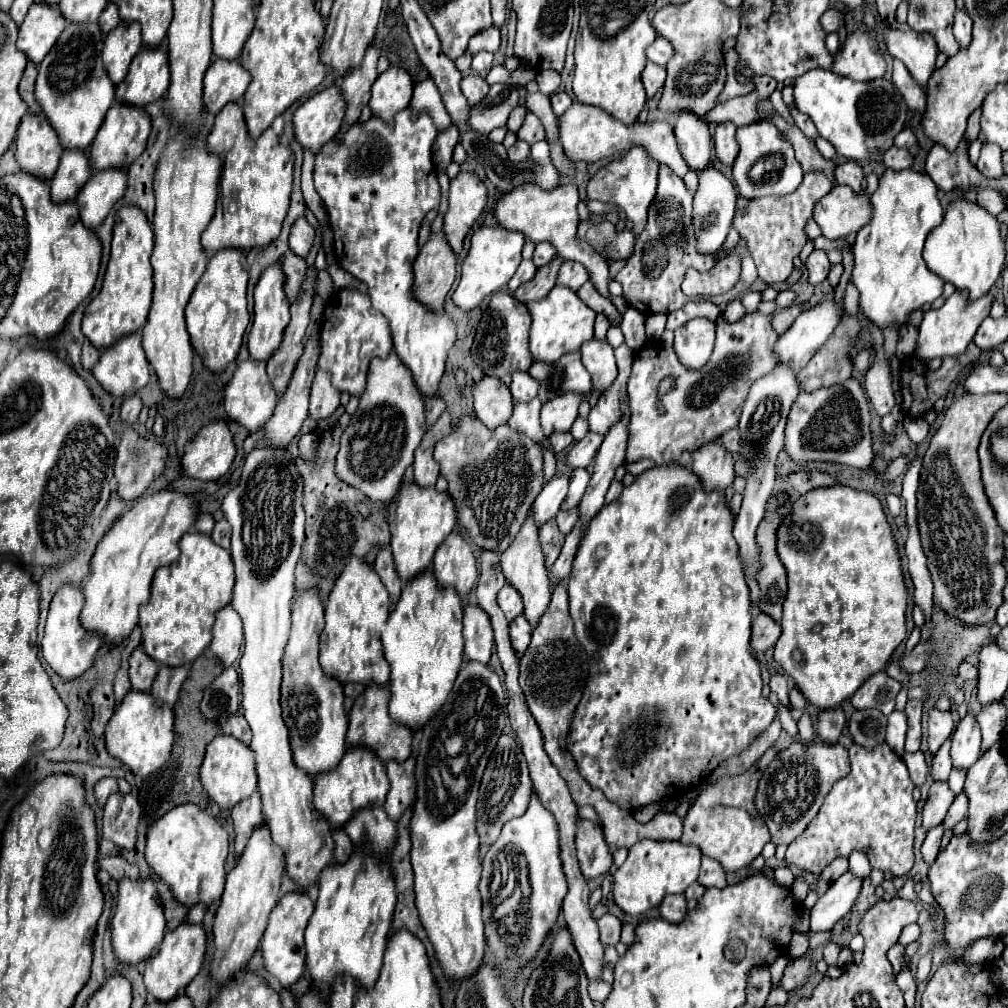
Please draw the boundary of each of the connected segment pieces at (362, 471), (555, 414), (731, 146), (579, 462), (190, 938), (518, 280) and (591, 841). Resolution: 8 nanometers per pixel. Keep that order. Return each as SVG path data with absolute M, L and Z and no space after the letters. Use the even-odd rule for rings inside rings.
M391 353L387 359L375 357L369 367L367 387L349 427L341 435L341 449L335 457L335 475L359 489L371 501L391 501L403 481L405 469L413 463L413 451L425 437L425 401L401 359Z
M563 393L547 401L541 409L541 427L549 437L553 431L569 431L577 419L579 403L583 401L581 393Z
M719 123L715 127L715 135L713 135L715 155L727 167L731 167L735 163L737 153L739 153L737 143L735 143L735 131L737 131L735 123Z
M589 431L581 441L577 441L573 445L573 449L567 453L567 463L577 469L577 467L591 467L593 457L597 455L597 449L603 441L603 435L597 435L593 431Z
M181 923L177 929L167 931L163 941L159 943L159 947L149 957L149 961L145 961L143 981L145 981L147 993L157 1001L171 1001L201 971L201 965L205 959L205 949L207 949L207 935L205 935L203 925Z
M521 261L521 265L519 265L519 269L515 271L513 279L507 283L509 293L515 293L523 283L531 281L531 279L535 277L535 273L537 273L537 267L533 265L533 261Z
M577 819L575 849L579 859L579 869L585 879L595 879L609 871L613 859L605 845L603 829L587 819Z

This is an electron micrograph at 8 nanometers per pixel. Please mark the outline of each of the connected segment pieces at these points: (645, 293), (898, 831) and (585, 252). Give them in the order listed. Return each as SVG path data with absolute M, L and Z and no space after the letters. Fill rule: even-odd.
M667 165L659 167L659 187L657 195L653 199L653 205L649 207L649 221L643 229L643 233L637 237L637 249L635 255L625 263L625 267L615 275L615 281L621 283L623 287L623 297L629 307L637 309L643 315L651 313L673 313L693 301L681 291L681 283L685 279L685 273L689 267L697 271L709 271L719 259L737 255L743 265L743 283L745 291L749 291L751 283L757 279L757 269L753 265L753 259L749 257L749 251L745 247L745 241L739 239L739 243L733 249L719 249L715 253L699 253L697 251L697 235L693 227L693 217L691 217L691 203L693 203L693 191L683 183L681 177L677 177ZM657 243L665 247L665 263L659 269L659 265L649 265L645 259L645 245Z
M887 745L883 749L849 747L851 773L837 781L825 797L809 827L787 847L785 861L809 873L821 873L835 857L847 857L853 849L871 849L871 863L895 877L907 875L913 867L915 801L909 771L899 755Z
M527 185L525 189L515 189L513 193L503 195L503 199L495 207L495 217L501 227L511 229L511 231L521 231L533 243L547 241L547 243L555 245L555 249L561 257L583 263L593 287L605 299L609 299L609 289L607 289L609 267L605 265L605 261L601 261L601 257L595 257L593 249L589 249L589 245L585 241L579 239L579 235L577 235L577 229L579 229L577 203L579 203L579 191L575 185L559 185L557 189L551 189L551 191L545 191L539 185Z

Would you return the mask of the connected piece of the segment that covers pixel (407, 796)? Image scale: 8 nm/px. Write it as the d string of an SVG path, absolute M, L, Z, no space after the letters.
M409 757L405 763L389 761L387 763L387 775L391 781L391 789L385 799L385 813L391 819L401 817L405 809L413 805L415 797L415 757Z

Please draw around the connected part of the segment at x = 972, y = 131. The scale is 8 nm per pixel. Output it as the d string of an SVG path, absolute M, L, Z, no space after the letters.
M977 107L977 109L973 111L973 115L969 115L969 125L967 125L967 131L965 131L965 135L967 135L969 141L977 139L977 133L979 133L979 119L981 119L981 107Z

